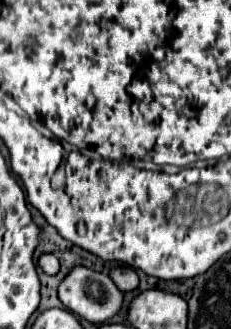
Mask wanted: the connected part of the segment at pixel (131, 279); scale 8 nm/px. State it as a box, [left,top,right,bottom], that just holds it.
[109,266,139,292]

